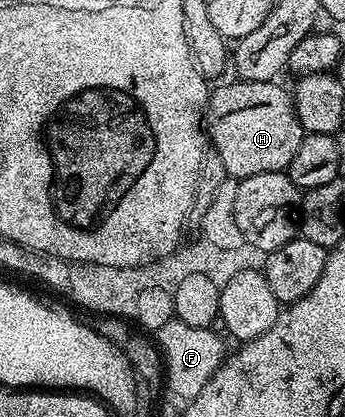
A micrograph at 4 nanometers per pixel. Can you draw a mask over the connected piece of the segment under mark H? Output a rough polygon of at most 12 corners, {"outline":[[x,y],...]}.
{"outline":[[277,81],[210,92],[208,142],[241,180],[286,170],[305,134]]}

